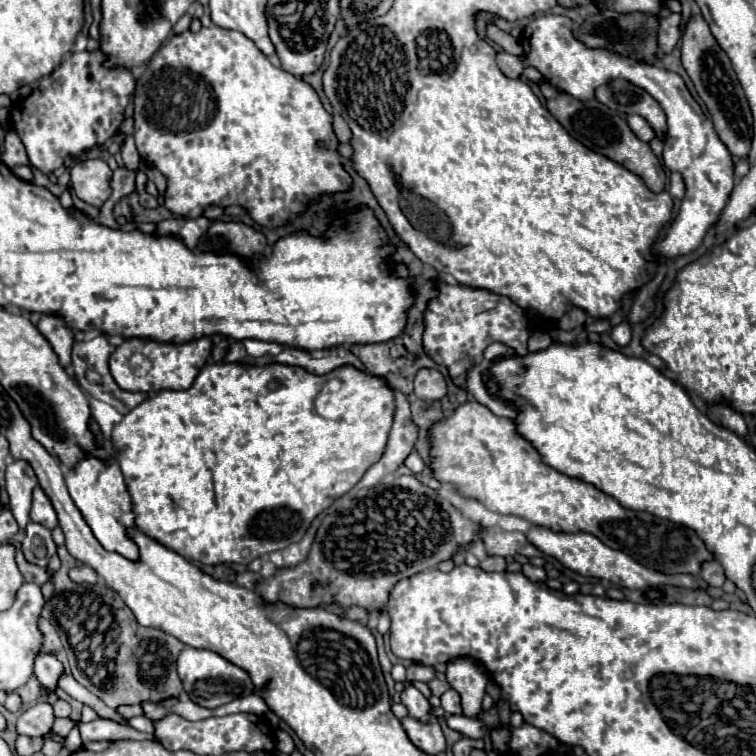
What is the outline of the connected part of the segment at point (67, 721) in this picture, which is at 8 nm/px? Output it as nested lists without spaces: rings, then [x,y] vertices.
[[[58,718],[58,720],[54,722],[52,730],[54,730],[56,734],[60,734],[60,736],[68,736],[68,732],[70,732],[74,726],[78,726],[76,720],[72,720],[72,718]]]

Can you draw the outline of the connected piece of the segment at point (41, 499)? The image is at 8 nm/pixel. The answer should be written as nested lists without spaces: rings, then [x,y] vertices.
[[[36,486],[36,488],[34,488],[34,494],[32,494],[30,520],[32,520],[32,522],[38,522],[38,524],[42,524],[42,526],[46,526],[48,530],[58,528],[56,510],[54,510],[50,498],[44,494],[44,490],[42,490],[40,486]]]

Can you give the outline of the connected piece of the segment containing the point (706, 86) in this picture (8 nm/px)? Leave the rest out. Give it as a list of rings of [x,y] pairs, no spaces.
[[[696,14],[686,22],[686,28],[682,32],[682,64],[688,72],[690,80],[694,82],[694,88],[702,102],[706,104],[710,118],[714,122],[716,134],[724,142],[724,146],[732,152],[732,156],[746,156],[750,152],[752,144],[752,112],[748,106],[748,100],[744,96],[744,90],[736,78],[736,72],[732,68],[730,58],[720,48],[716,38],[712,36],[706,20]]]

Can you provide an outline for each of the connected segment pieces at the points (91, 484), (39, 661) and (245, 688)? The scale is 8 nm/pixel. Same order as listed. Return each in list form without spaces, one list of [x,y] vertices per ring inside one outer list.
[[[86,458],[86,460],[82,460],[82,464],[78,464],[74,468],[74,472],[70,472],[70,470],[66,472],[66,486],[68,486],[68,492],[74,500],[74,504],[78,506],[84,520],[88,522],[94,536],[98,538],[98,542],[106,550],[118,552],[120,556],[124,556],[130,562],[138,562],[140,550],[138,550],[136,542],[132,538],[128,538],[128,534],[126,534],[128,528],[138,530],[136,514],[134,514],[134,506],[132,506],[132,496],[126,488],[118,462],[116,460],[100,462],[94,458]]]
[[[36,654],[34,660],[34,676],[46,686],[46,688],[56,688],[56,680],[62,674],[62,664],[52,656],[52,654]]]
[[[184,646],[176,662],[178,662],[178,676],[182,680],[184,692],[190,696],[192,702],[196,702],[196,704],[200,704],[204,708],[214,710],[218,706],[224,706],[224,704],[232,702],[234,698],[252,694],[252,680],[250,680],[250,676],[242,668],[234,666],[232,662],[228,662],[226,658],[218,656],[216,652],[196,650],[196,648]]]

